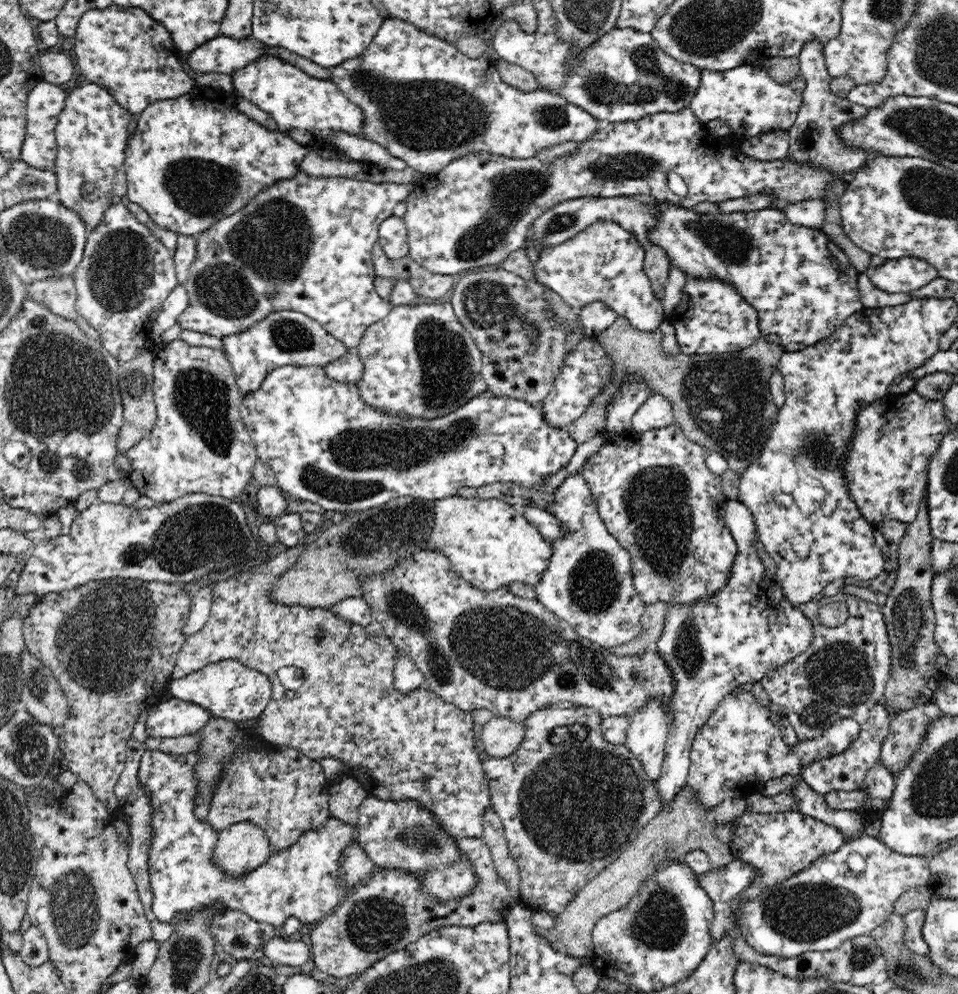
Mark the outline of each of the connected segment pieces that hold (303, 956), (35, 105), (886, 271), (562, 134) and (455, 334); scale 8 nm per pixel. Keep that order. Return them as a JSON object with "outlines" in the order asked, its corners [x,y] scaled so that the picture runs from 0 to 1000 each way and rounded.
{"outlines":[[[[294,943],[278,946],[273,955],[278,964],[286,970],[299,970],[299,972],[317,972],[326,963],[326,958],[317,947],[301,948],[300,944]]],[[[48,81],[35,87],[28,99],[28,127],[21,161],[38,170],[56,170],[59,159],[59,143],[57,142],[57,129],[61,118],[68,106],[70,93],[64,86]]],[[[956,259],[925,261],[915,269],[907,268],[903,275],[914,290],[929,296],[952,294],[980,279],[972,266]]],[[[403,17],[401,22],[399,22],[399,26],[397,26],[397,30],[395,30],[395,34],[391,34],[390,40],[386,43],[386,46],[383,46],[382,50],[374,55],[374,58],[365,58],[365,60],[360,60],[357,64],[347,66],[347,68],[342,69],[344,80],[349,81],[355,88],[355,92],[361,99],[365,100],[365,103],[372,105],[374,109],[377,109],[380,114],[381,122],[377,130],[377,137],[382,141],[387,141],[400,147],[409,157],[420,160],[424,163],[425,167],[444,176],[452,176],[453,174],[459,173],[463,167],[468,167],[470,163],[477,159],[499,153],[511,153],[520,157],[542,160],[559,158],[559,154],[563,151],[574,149],[589,142],[599,142],[602,144],[613,142],[624,131],[623,119],[620,119],[620,117],[610,110],[595,105],[588,97],[574,94],[572,91],[564,91],[563,89],[557,92],[545,92],[542,89],[530,86],[524,81],[524,77],[522,77],[519,69],[519,61],[516,61],[514,57],[501,55],[499,58],[493,59],[482,53],[475,44],[445,34],[441,29],[416,18]]],[[[472,305],[411,309],[403,320],[382,330],[372,355],[380,367],[380,376],[373,384],[376,400],[403,416],[453,423],[478,412],[495,398],[508,393],[507,383],[502,378],[502,352],[478,323]]]]}

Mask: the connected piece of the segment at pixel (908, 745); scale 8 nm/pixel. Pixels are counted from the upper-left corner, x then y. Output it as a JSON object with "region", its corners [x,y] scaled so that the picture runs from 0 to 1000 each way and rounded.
{"region":[[[973,705],[931,721],[926,741],[920,751],[920,766],[934,783],[949,769],[949,765],[963,747],[968,730],[980,717],[981,712]]]}

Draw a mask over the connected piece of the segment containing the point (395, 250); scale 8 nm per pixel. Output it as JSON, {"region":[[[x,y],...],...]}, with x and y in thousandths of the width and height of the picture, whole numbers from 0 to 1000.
{"region":[[[420,218],[403,219],[396,227],[395,244],[405,261],[413,262],[427,256],[425,229]]]}

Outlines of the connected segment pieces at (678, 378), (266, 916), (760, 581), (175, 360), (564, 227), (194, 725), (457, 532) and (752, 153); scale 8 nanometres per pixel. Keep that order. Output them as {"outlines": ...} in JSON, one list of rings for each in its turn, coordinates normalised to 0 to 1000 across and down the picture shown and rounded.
{"outlines":[[[[647,319],[627,336],[621,338],[633,357],[640,363],[640,379],[637,387],[633,388],[612,411],[612,414],[601,421],[597,427],[591,429],[595,440],[603,447],[609,447],[623,438],[632,438],[633,410],[639,398],[645,396],[651,380],[665,380],[677,390],[680,396],[689,396],[696,400],[701,407],[704,425],[712,431],[714,438],[720,444],[733,449],[738,455],[753,457],[759,463],[759,471],[775,477],[780,469],[791,463],[797,448],[802,444],[810,425],[813,410],[806,404],[803,393],[803,380],[812,373],[812,364],[819,352],[812,346],[801,344],[794,340],[785,348],[770,354],[758,354],[756,356],[695,356],[691,350],[691,335],[670,334],[658,327],[653,320]]],[[[152,754],[146,764],[144,786],[148,789],[150,800],[154,800],[157,810],[161,814],[159,821],[159,847],[157,847],[156,882],[160,897],[160,920],[169,929],[177,929],[181,921],[187,916],[206,914],[223,906],[232,906],[235,913],[249,915],[259,920],[264,926],[292,934],[296,928],[307,922],[317,929],[330,929],[340,924],[361,899],[362,891],[354,885],[352,877],[357,867],[359,855],[374,848],[374,831],[365,830],[353,823],[347,822],[332,836],[322,836],[315,839],[314,845],[303,854],[286,857],[283,863],[267,875],[261,875],[255,881],[238,883],[223,868],[223,851],[228,847],[227,837],[215,826],[207,826],[203,820],[204,802],[207,798],[207,785],[203,780],[203,771],[209,767],[211,760],[207,756],[180,760],[165,755]]],[[[760,505],[756,510],[757,524],[770,553],[766,559],[766,567],[762,569],[763,577],[752,596],[745,600],[724,606],[724,608],[706,608],[698,610],[697,622],[691,630],[691,638],[685,644],[686,654],[693,665],[699,671],[699,677],[704,681],[704,698],[698,713],[704,713],[700,721],[698,737],[696,740],[694,762],[691,769],[691,777],[685,787],[687,800],[691,803],[693,812],[704,806],[704,803],[717,789],[717,779],[721,765],[719,757],[727,737],[734,732],[736,724],[744,717],[748,708],[766,693],[780,686],[792,686],[794,682],[801,681],[802,677],[819,666],[827,664],[830,660],[837,658],[849,644],[847,626],[836,615],[835,610],[827,610],[816,598],[814,591],[800,578],[800,571],[795,562],[791,559],[789,545],[790,533],[787,520],[778,507],[771,505]]],[[[185,341],[171,346],[161,360],[160,399],[164,422],[159,434],[132,455],[137,465],[137,473],[133,476],[137,487],[147,498],[162,503],[163,507],[180,505],[200,496],[252,503],[257,487],[264,481],[268,455],[252,420],[254,398],[233,351],[197,348]]],[[[612,197],[610,199],[599,199],[582,204],[566,214],[554,229],[547,251],[550,259],[555,265],[562,262],[564,254],[570,247],[580,247],[590,241],[596,240],[600,235],[608,233],[622,222],[641,222],[649,229],[662,234],[662,238],[670,244],[670,247],[676,247],[675,235],[678,230],[684,228],[684,221],[688,218],[686,213],[686,204],[678,204],[675,198],[666,197],[641,197],[626,199],[625,197]]],[[[187,702],[167,704],[154,716],[152,736],[159,741],[195,743],[224,720],[209,709]]],[[[476,498],[454,504],[453,515],[446,552],[465,557],[479,581],[507,596],[534,586],[558,589],[566,582],[576,561],[576,543],[568,541],[540,510],[521,501]]],[[[820,131],[795,133],[791,137],[776,140],[773,143],[773,153],[795,163],[820,159],[823,152],[824,134]]]]}

